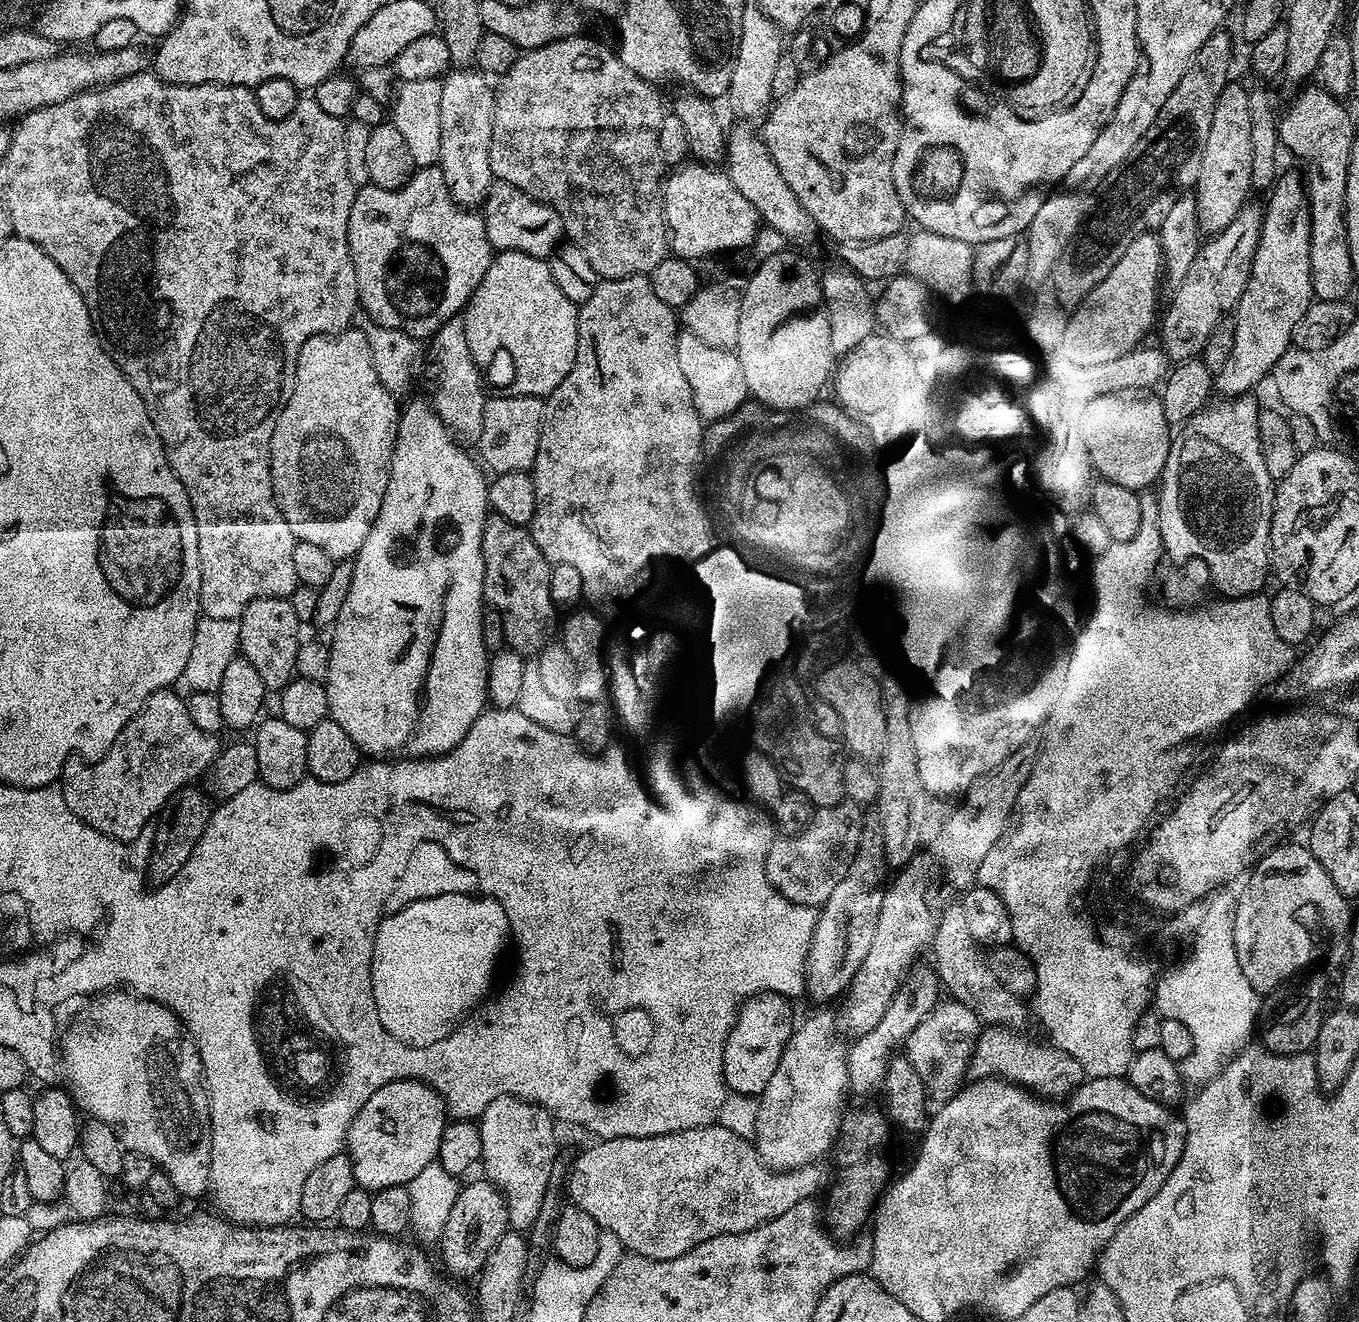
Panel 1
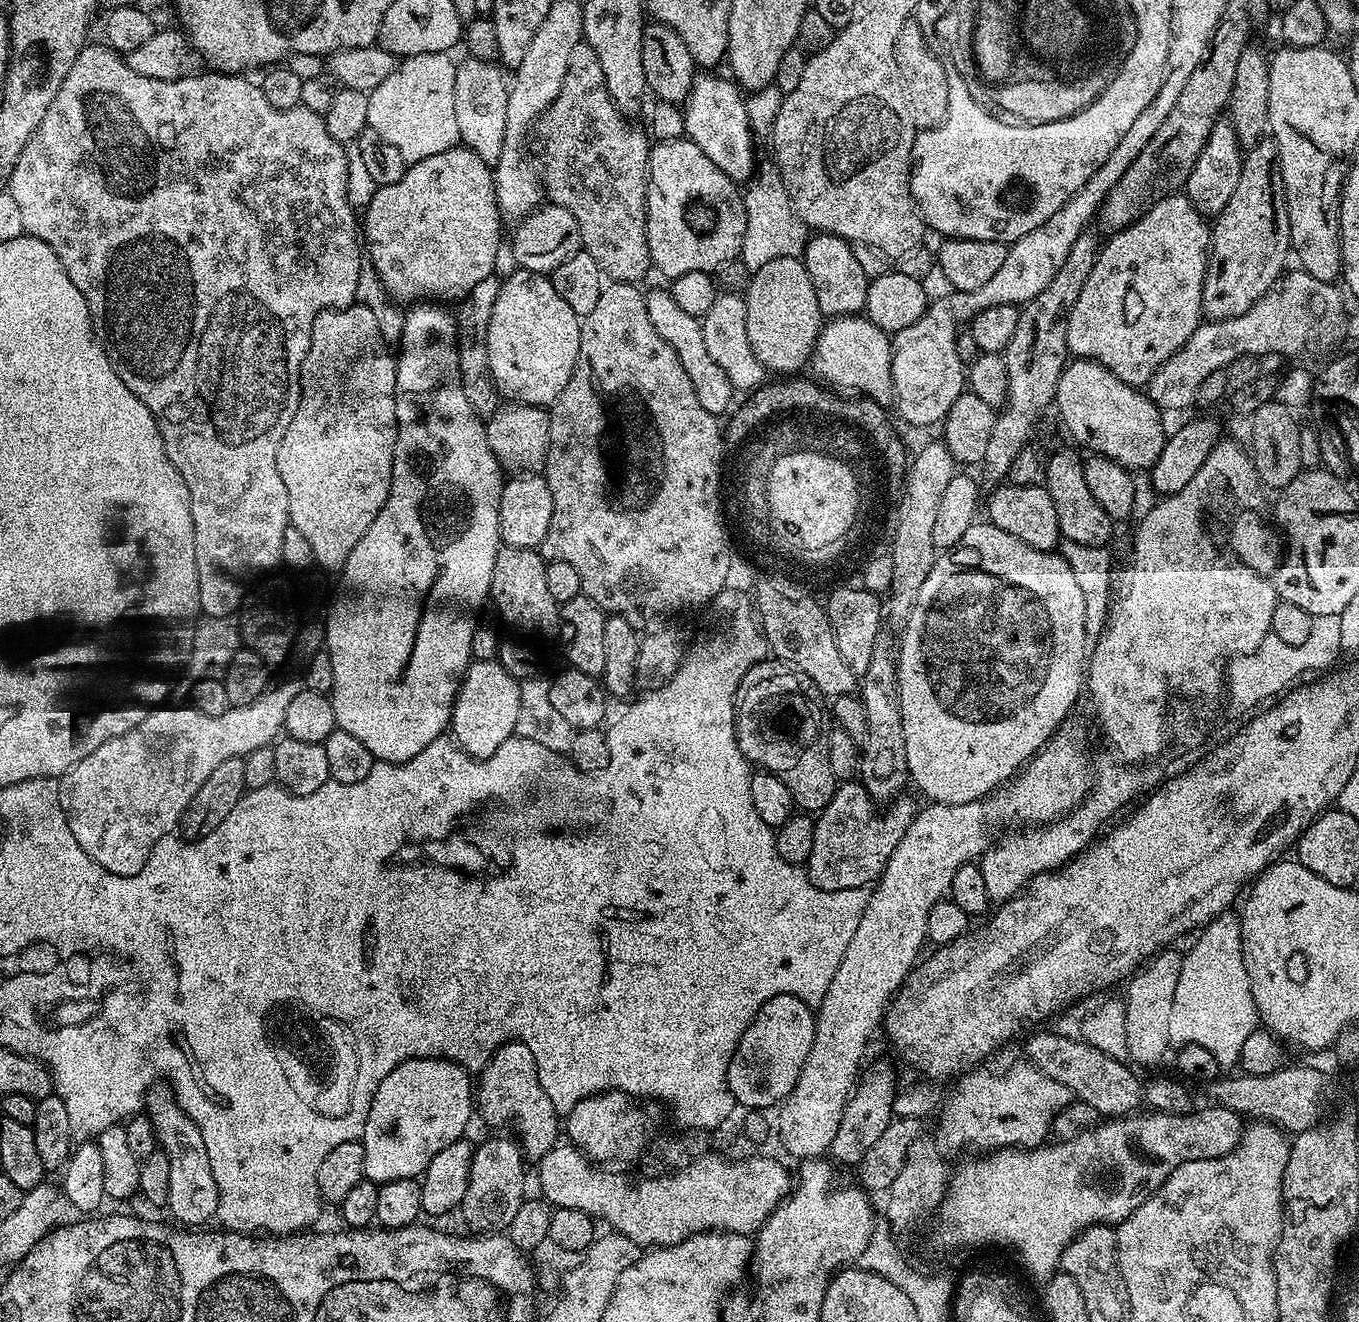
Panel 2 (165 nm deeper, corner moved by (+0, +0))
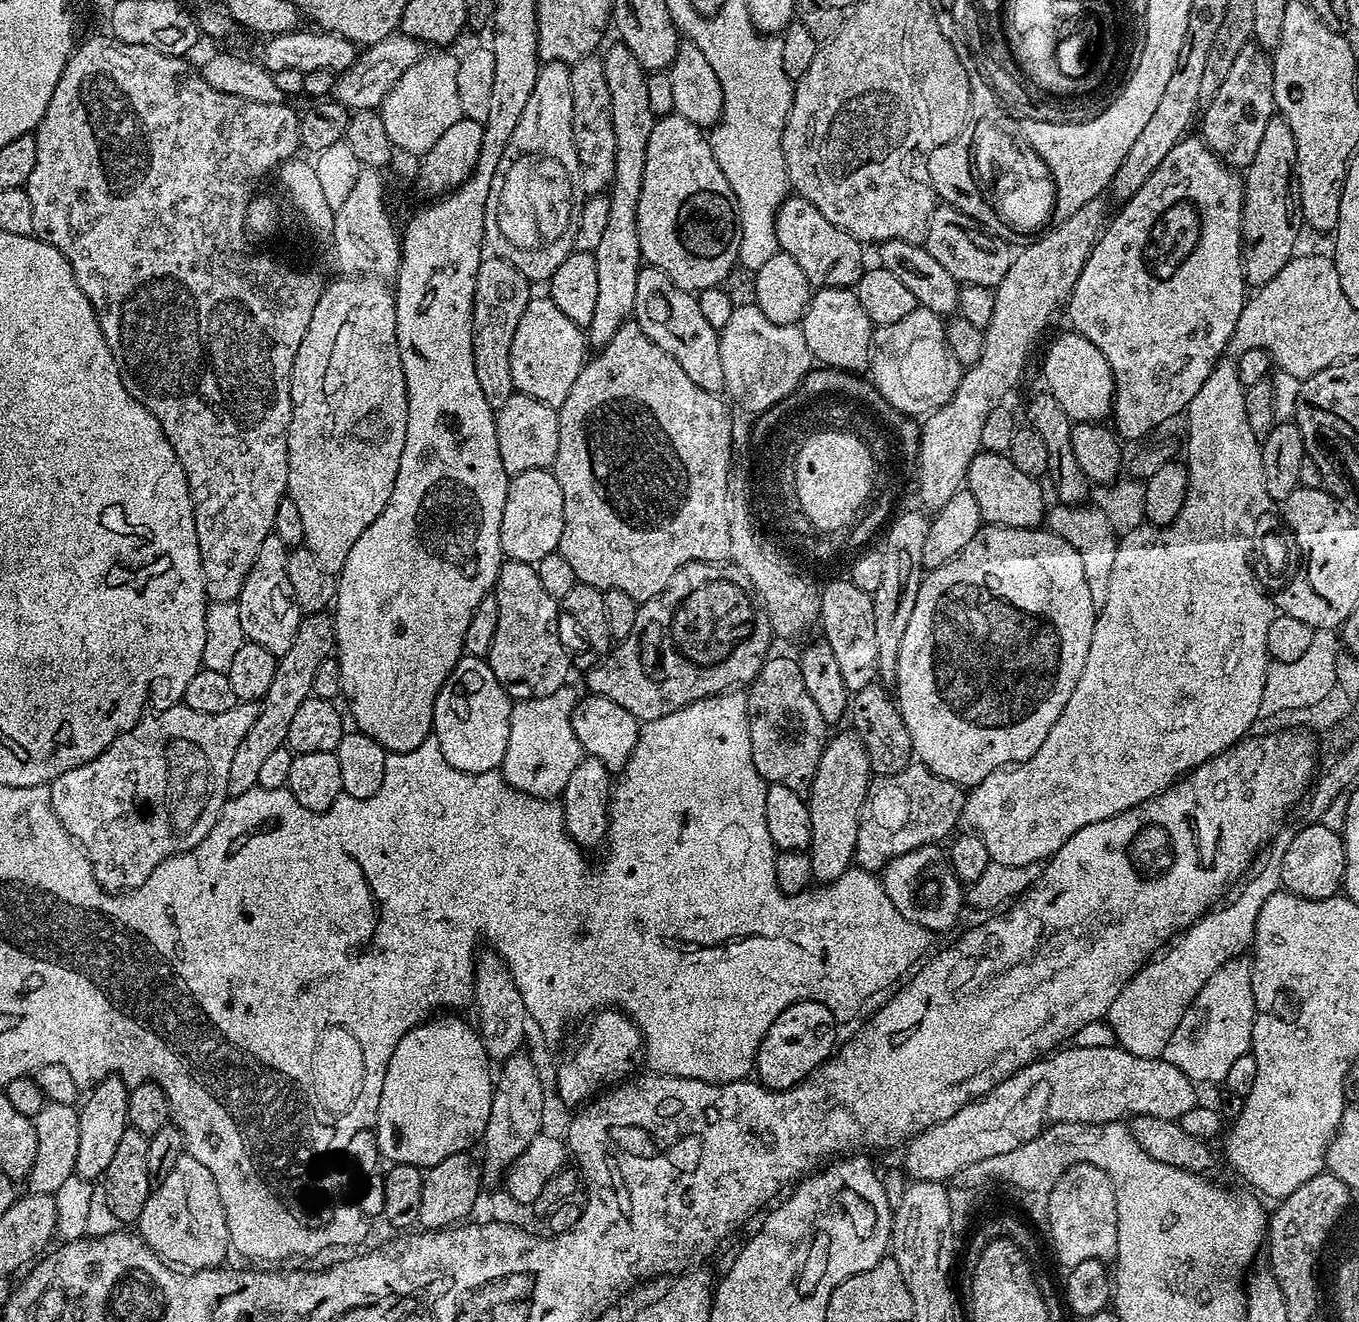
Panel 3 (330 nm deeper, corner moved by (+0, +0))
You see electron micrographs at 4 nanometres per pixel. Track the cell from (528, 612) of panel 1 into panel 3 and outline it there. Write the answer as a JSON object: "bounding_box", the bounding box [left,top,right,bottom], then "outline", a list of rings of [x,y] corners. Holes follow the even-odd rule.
{"bounding_box":[487,559,568,701],"outline":[[[505,559],[500,565],[500,573],[496,579],[494,595],[498,598],[498,630],[494,633],[494,646],[490,646],[487,654],[488,665],[490,670],[494,670],[494,678],[498,678],[498,682],[506,690],[506,694],[512,697],[513,701],[533,700],[534,698],[546,698],[546,694],[554,694],[554,690],[565,687],[568,676],[568,652],[564,649],[564,644],[560,641],[560,632],[556,628],[552,628],[556,624],[556,608],[558,612],[558,601],[550,598],[550,594],[546,594],[546,590],[542,586],[542,582],[538,582],[538,574],[533,565],[526,562],[518,562],[517,560]]]}

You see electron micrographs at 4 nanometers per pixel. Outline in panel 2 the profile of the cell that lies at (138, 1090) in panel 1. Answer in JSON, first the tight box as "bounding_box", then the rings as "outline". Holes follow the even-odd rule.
{"bounding_box":[146,1090,218,1226],"outline":[[[171,1090],[149,1091],[146,1096],[146,1115],[156,1132],[159,1151],[170,1158],[170,1194],[166,1208],[172,1211],[171,1219],[184,1226],[207,1225],[204,1223],[216,1215],[218,1186],[214,1182],[214,1170],[210,1170],[206,1142],[202,1142],[202,1130],[198,1130],[195,1122],[180,1109],[180,1103]]]}

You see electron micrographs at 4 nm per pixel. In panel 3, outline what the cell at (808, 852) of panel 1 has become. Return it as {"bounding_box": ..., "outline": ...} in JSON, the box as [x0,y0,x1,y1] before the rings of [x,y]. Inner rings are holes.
{"bounding_box":[855,762,965,873],"outline":[[[919,762],[908,764],[898,774],[873,779],[860,811],[855,863],[867,872],[879,873],[900,855],[947,841],[957,831],[956,823],[961,823],[965,797],[961,785],[934,774]]]}

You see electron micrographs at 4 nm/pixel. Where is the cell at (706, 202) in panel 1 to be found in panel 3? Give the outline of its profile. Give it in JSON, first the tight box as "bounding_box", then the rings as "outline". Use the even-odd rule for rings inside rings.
{"bounding_box":[638,115,740,294],"outline":[[[678,115],[662,116],[657,119],[654,130],[650,130],[650,143],[646,146],[646,170],[642,174],[642,194],[638,198],[638,242],[640,255],[645,265],[662,270],[682,290],[699,294],[707,288],[718,288],[723,285],[725,278],[737,267],[740,259],[740,211],[734,198],[734,190],[730,190],[730,182],[726,182],[726,174],[722,174],[722,166],[714,158],[714,150],[706,135],[705,129],[694,122]]]}

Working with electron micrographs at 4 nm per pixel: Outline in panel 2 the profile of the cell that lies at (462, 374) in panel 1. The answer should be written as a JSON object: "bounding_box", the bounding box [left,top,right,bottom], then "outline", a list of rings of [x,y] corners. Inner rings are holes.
{"bounding_box":[456,275,501,418],"outline":[[[495,275],[482,278],[470,294],[466,294],[459,301],[458,315],[456,316],[456,345],[460,359],[460,381],[464,387],[466,398],[470,398],[470,406],[481,418],[487,418],[496,413],[498,407],[498,393],[496,383],[492,381],[490,358],[486,350],[486,334],[490,326],[490,314],[494,310],[494,302],[500,293],[501,281]]]}

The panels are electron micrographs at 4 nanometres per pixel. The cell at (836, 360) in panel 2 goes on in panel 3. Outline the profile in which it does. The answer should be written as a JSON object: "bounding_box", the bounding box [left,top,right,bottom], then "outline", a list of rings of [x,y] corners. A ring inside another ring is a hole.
{"bounding_box":[802,288,874,374],"outline":[[[852,288],[815,289],[804,311],[802,327],[813,361],[855,374],[863,373],[869,367],[874,325],[866,310],[862,310],[862,302],[858,302]]]}

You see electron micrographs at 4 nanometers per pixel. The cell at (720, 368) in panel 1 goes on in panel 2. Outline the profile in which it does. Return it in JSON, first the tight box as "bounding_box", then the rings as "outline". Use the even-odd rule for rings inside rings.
{"bounding_box":[644,287,734,418],"outline":[[[667,287],[656,288],[652,293],[649,291],[644,301],[646,314],[650,314],[654,330],[658,330],[658,334],[666,338],[670,350],[678,354],[678,362],[682,362],[682,370],[686,370],[686,378],[690,378],[690,386],[694,386],[698,402],[702,402],[702,410],[714,414],[717,418],[723,417],[723,412],[732,404],[734,389],[730,378],[726,378],[722,366],[718,366],[718,362],[714,362],[714,358],[710,358],[710,353],[706,351],[706,338],[702,338],[700,320],[686,314],[686,310],[682,310],[678,302],[674,302],[672,293]]]}

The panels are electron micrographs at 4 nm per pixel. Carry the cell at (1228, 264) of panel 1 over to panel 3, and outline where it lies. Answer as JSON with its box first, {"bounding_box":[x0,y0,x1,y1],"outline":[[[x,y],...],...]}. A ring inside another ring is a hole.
{"bounding_box":[1240,114,1301,286],"outline":[[[1273,114],[1270,122],[1266,122],[1266,131],[1262,133],[1258,151],[1254,154],[1254,162],[1250,162],[1242,176],[1244,201],[1240,243],[1244,258],[1244,278],[1249,285],[1259,286],[1270,282],[1270,278],[1277,276],[1282,266],[1286,266],[1286,262],[1291,260],[1297,251],[1296,239],[1300,236],[1301,225],[1294,207],[1295,167],[1294,134],[1290,134],[1290,126],[1283,116]]]}

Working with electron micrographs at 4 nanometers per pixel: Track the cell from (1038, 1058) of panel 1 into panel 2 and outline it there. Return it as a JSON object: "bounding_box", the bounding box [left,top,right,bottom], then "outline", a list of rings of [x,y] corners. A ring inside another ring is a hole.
{"bounding_box":[934,1063,1074,1156],"outline":[[[1023,1063],[1002,1076],[987,1068],[975,1068],[957,1077],[942,1106],[934,1133],[941,1151],[951,1156],[968,1145],[985,1150],[1036,1148],[1047,1141],[1057,1114],[1068,1108],[1074,1097],[1068,1087],[1054,1082],[1031,1064]]]}

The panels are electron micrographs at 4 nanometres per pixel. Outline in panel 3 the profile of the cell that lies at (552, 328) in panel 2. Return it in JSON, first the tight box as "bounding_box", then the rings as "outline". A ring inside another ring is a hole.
{"bounding_box":[510,298,586,409],"outline":[[[551,298],[529,300],[522,318],[518,318],[518,330],[514,330],[514,342],[510,342],[510,378],[515,391],[530,398],[538,398],[543,404],[559,409],[574,386],[574,378],[586,363],[586,336],[581,325],[570,322]]]}

